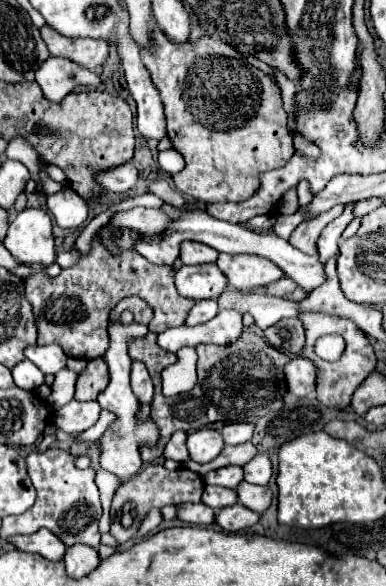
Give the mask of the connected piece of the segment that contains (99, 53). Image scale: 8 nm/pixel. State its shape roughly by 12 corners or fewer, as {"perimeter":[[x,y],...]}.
{"perimeter":[[40,29],[54,57],[102,73],[110,47],[102,39],[68,39]]}

